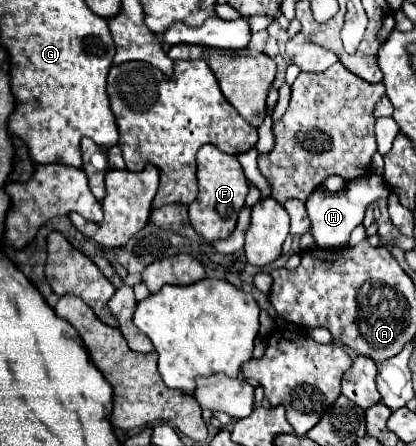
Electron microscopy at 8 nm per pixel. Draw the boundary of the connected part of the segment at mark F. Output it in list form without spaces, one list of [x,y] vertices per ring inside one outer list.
[[[203,145],[197,151],[197,181],[199,181],[199,195],[189,205],[189,221],[193,229],[207,243],[227,239],[237,225],[239,211],[245,207],[245,197],[249,193],[249,185],[237,157],[221,153],[213,145]]]

